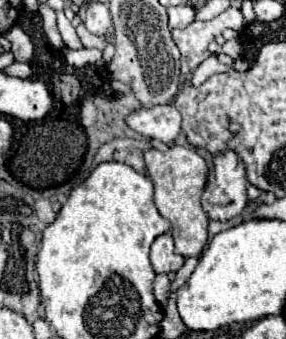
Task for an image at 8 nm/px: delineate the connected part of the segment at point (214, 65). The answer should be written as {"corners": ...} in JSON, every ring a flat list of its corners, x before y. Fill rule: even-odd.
{"corners":[[210,55,210,57,208,57,206,61,202,61,200,67,194,71,194,75,192,75,192,85,202,85,208,77,212,77,212,75,216,75,216,73,226,73,226,71,230,71,230,67,222,65,214,55]]}

